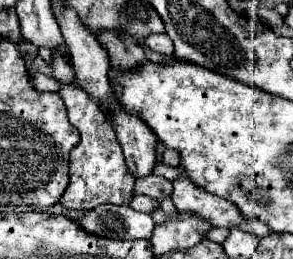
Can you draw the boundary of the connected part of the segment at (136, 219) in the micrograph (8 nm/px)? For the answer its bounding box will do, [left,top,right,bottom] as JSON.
[76,205,154,239]

